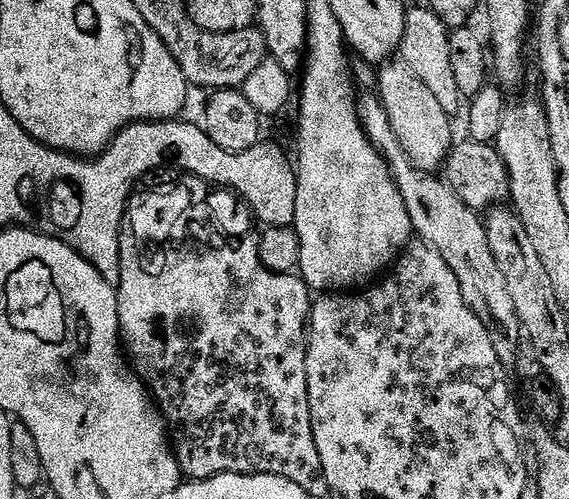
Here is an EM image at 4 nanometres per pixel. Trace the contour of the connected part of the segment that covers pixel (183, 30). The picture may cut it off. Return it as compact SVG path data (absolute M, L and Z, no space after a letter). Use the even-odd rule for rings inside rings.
M174 16L174 20L166 20L166 24L174 24L174 28L162 28L162 32L166 32L166 40L170 40L168 50L174 48L176 62L193 87L195 84L209 90L241 89L245 81L256 73L257 67L268 59L266 39L257 26L216 33L201 29L196 24L186 24L182 16Z

